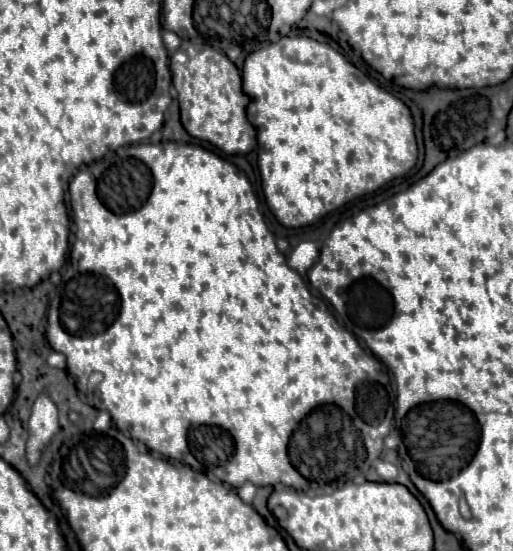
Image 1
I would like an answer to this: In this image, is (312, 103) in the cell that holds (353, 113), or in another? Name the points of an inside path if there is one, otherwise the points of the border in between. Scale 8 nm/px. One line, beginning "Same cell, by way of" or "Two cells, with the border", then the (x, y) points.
Same cell, by way of (341, 84)

